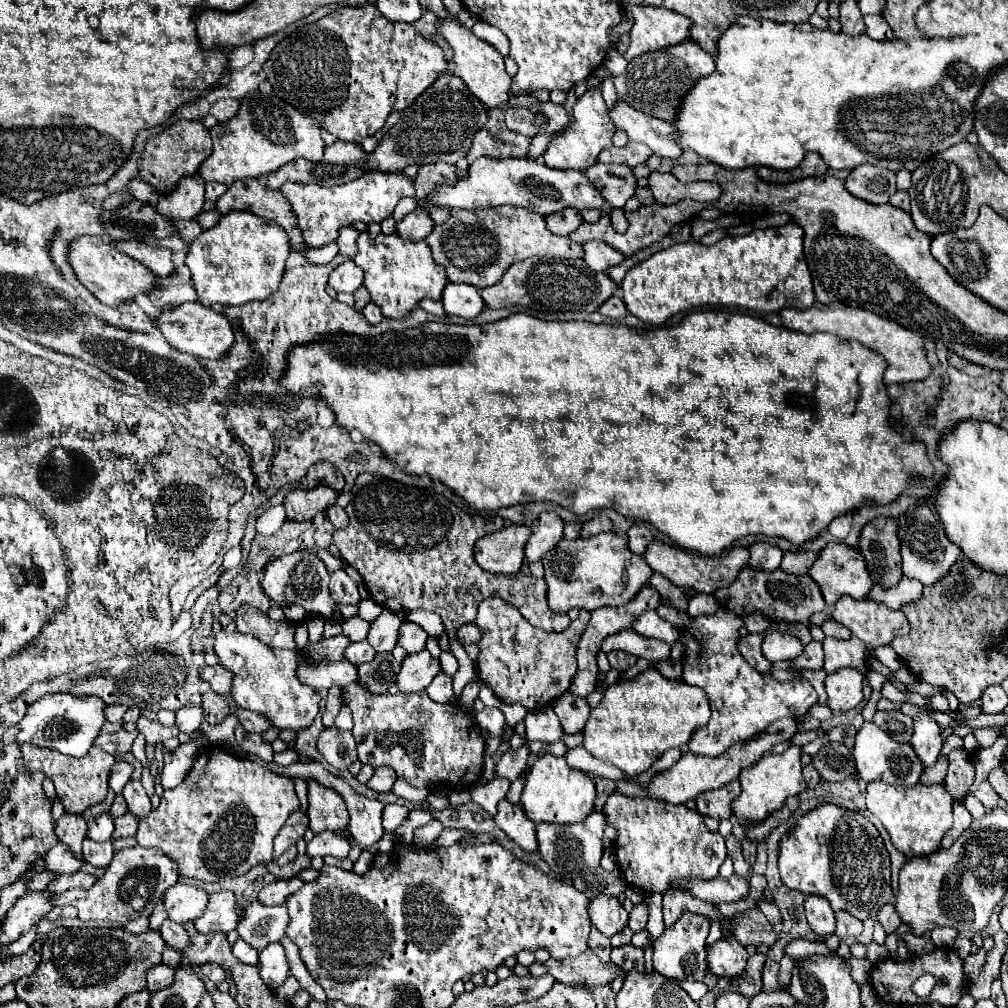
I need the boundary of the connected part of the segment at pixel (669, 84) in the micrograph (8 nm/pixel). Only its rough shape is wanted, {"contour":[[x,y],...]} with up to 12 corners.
{"contour":[[694,42],[630,60],[610,76],[620,100],[672,122],[682,96],[716,70]]}

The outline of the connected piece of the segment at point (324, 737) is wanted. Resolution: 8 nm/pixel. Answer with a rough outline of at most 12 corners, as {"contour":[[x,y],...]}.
{"contour":[[338,728],[320,734],[318,752],[346,770],[358,760],[354,736]]}

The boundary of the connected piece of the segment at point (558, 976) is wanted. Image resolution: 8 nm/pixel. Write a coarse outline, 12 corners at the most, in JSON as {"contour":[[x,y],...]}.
{"contour":[[582,956],[534,962],[532,976],[554,976],[570,986],[604,986],[628,972],[602,962]]}

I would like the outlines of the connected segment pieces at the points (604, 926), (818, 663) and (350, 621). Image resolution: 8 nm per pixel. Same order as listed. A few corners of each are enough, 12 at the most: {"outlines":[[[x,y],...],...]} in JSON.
{"outlines":[[[596,896],[590,902],[592,924],[608,938],[628,922],[616,898]],[[822,642],[804,646],[802,656],[774,664],[782,670],[820,670]],[[360,616],[342,622],[344,634],[356,642],[364,640],[370,622]]]}

